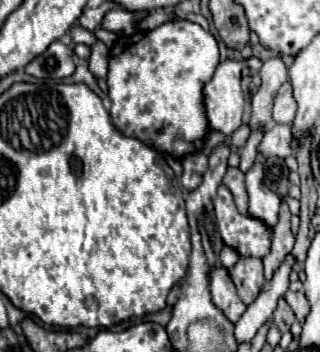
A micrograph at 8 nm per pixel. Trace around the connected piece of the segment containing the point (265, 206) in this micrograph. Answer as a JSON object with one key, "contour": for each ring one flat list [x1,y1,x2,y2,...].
{"contour":[[255,164,245,174,245,184,247,184,247,192,249,192,249,214,253,218,259,218,273,230,277,224,281,200,277,194,273,194,263,184,263,166,261,164]]}

